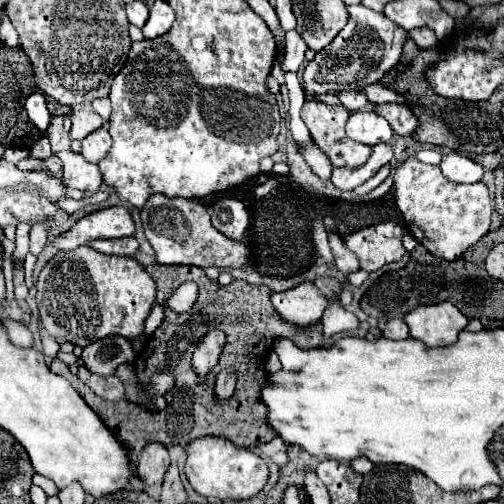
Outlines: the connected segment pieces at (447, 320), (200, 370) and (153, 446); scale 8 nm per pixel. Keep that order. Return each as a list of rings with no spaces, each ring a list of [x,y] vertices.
[[[441,302],[411,310],[405,316],[405,322],[411,338],[417,338],[425,346],[433,348],[453,344],[469,320],[451,302]]]
[[[221,330],[207,332],[205,338],[199,342],[197,350],[193,352],[193,368],[201,380],[205,380],[207,374],[217,366],[223,348],[225,348],[225,334]]]
[[[151,442],[147,444],[137,460],[137,468],[141,474],[141,480],[149,486],[149,484],[161,484],[165,470],[169,466],[169,452],[163,444],[159,442]]]

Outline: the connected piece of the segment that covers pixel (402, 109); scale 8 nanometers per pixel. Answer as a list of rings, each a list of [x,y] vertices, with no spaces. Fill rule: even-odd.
[[[379,104],[375,110],[389,120],[391,128],[395,130],[395,134],[413,134],[417,130],[417,126],[419,126],[417,116],[407,106],[401,106],[401,104]]]

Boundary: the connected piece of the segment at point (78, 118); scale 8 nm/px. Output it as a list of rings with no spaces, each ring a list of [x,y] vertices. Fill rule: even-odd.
[[[77,110],[77,112],[73,112],[71,122],[73,122],[71,132],[69,132],[71,140],[83,140],[91,132],[99,130],[105,124],[103,118],[97,112],[93,112],[93,110]]]

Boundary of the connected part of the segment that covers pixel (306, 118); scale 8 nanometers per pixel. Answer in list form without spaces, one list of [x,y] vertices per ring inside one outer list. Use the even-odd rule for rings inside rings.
[[[307,100],[303,104],[303,110],[301,110],[301,118],[303,122],[307,124],[311,136],[313,136],[313,142],[329,156],[331,164],[335,168],[359,168],[363,166],[369,156],[371,156],[371,146],[367,144],[359,144],[351,138],[347,138],[345,134],[345,124],[347,124],[347,118],[351,116],[351,112],[343,106],[343,104],[337,104],[337,106],[327,106],[323,102],[315,102],[315,100]]]

